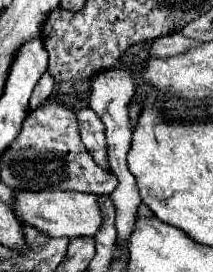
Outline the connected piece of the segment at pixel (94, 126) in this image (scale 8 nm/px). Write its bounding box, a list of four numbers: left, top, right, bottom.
[77,108,107,166]

